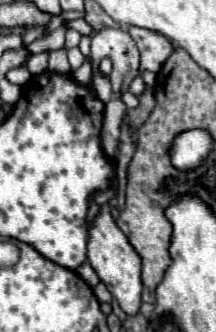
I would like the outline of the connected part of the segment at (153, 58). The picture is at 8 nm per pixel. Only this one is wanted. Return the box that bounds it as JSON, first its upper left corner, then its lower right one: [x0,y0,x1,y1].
[128,27,174,73]

